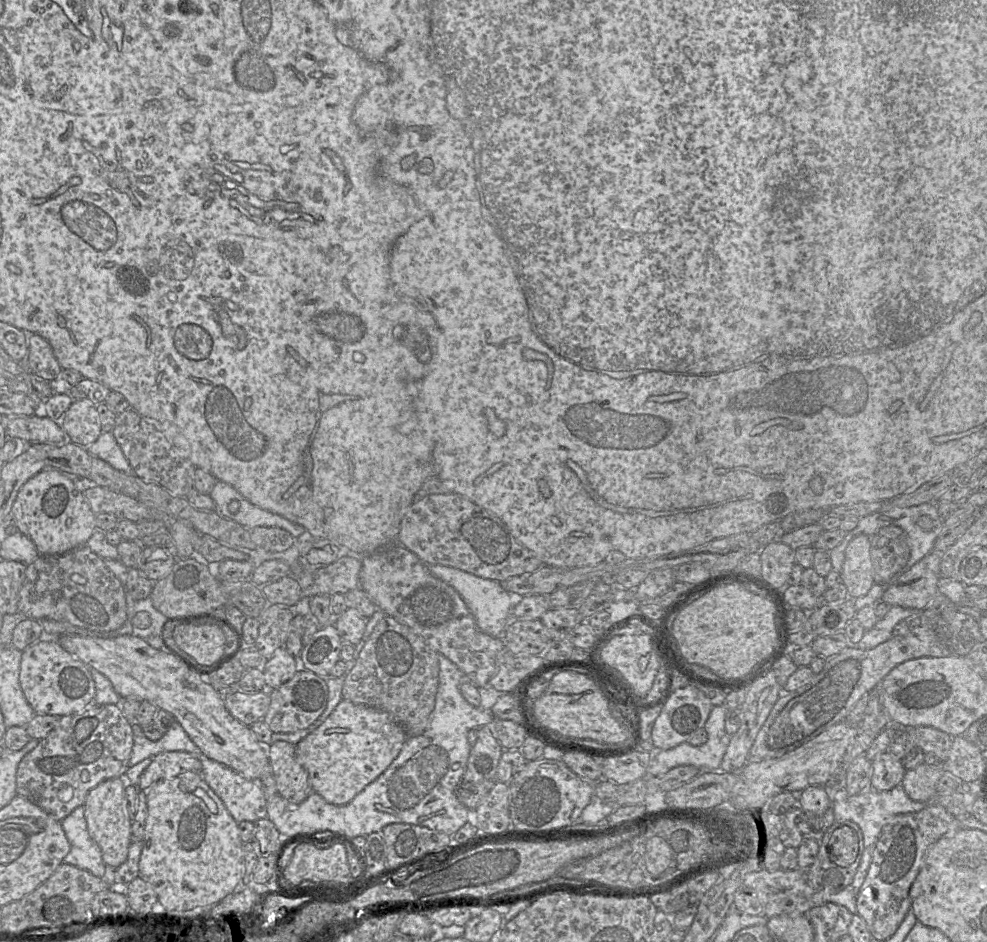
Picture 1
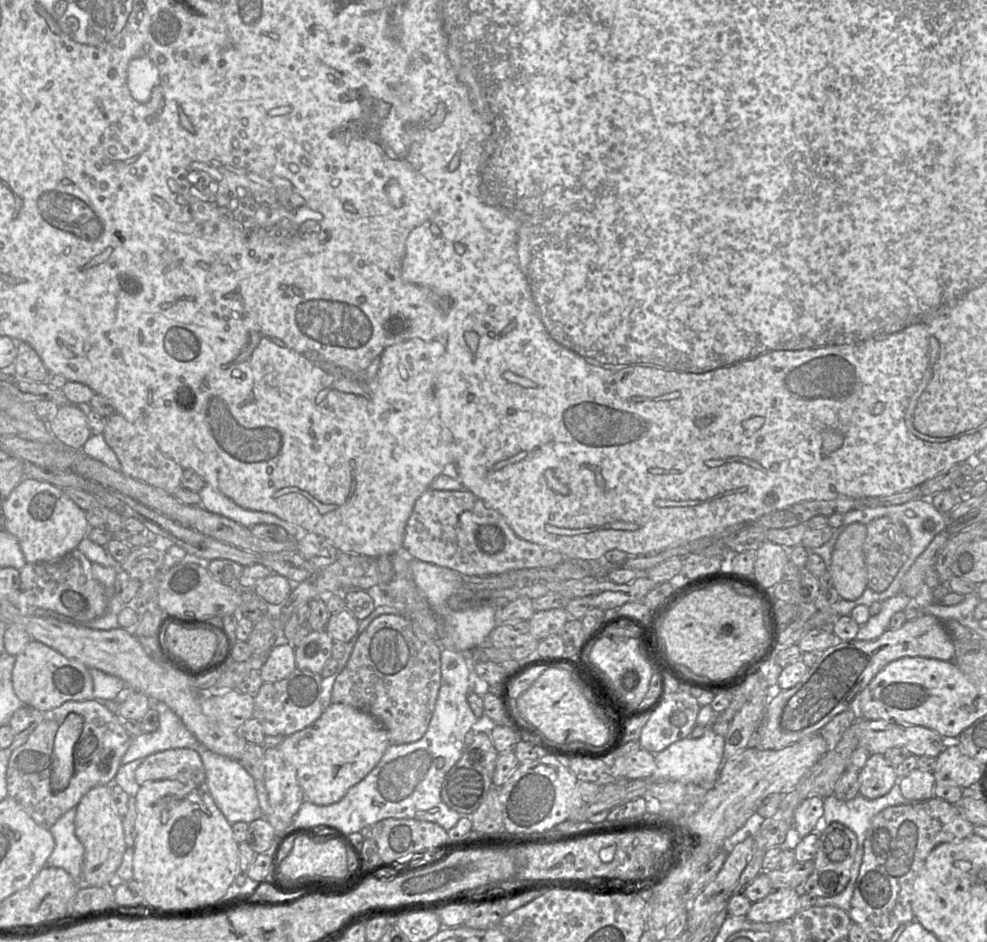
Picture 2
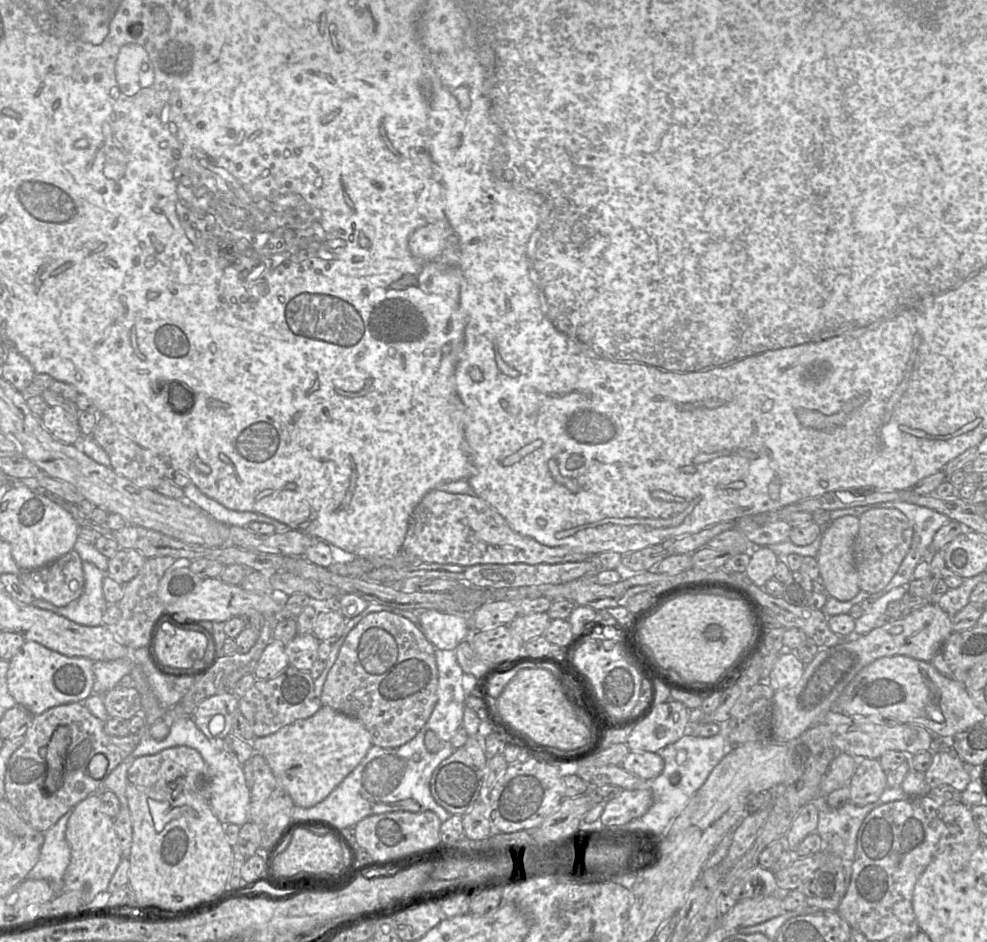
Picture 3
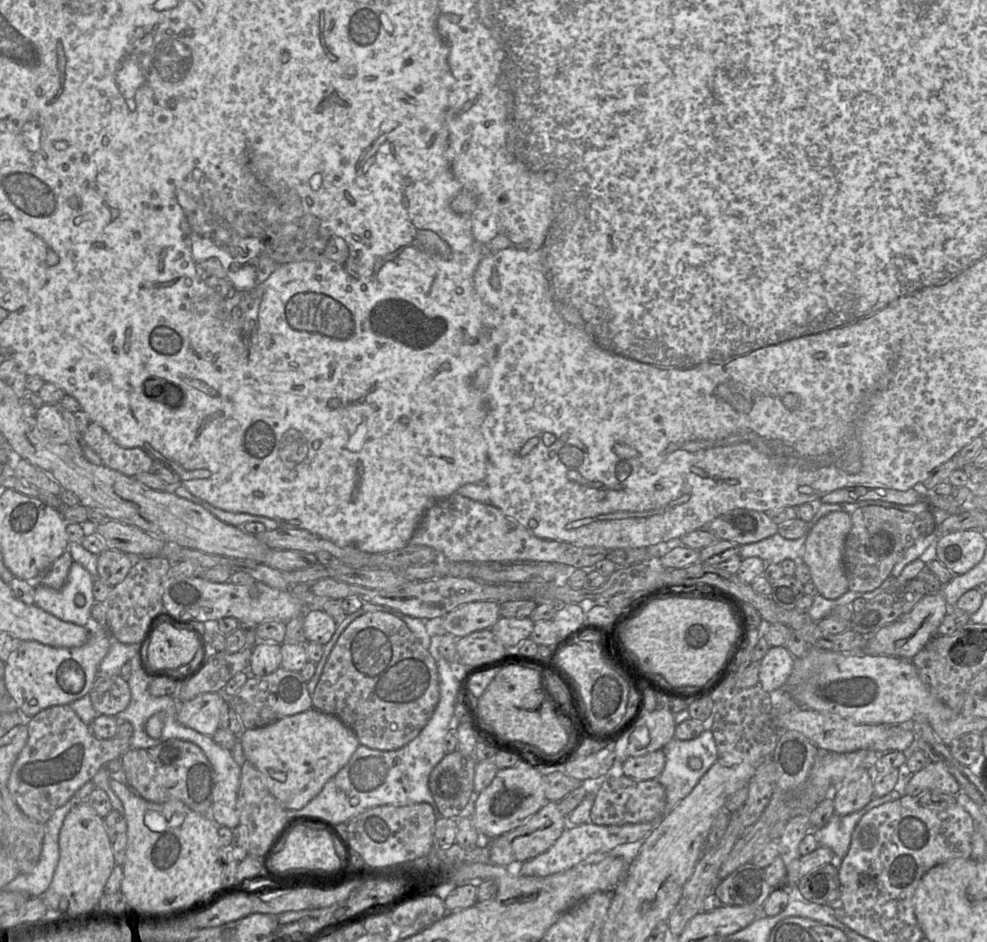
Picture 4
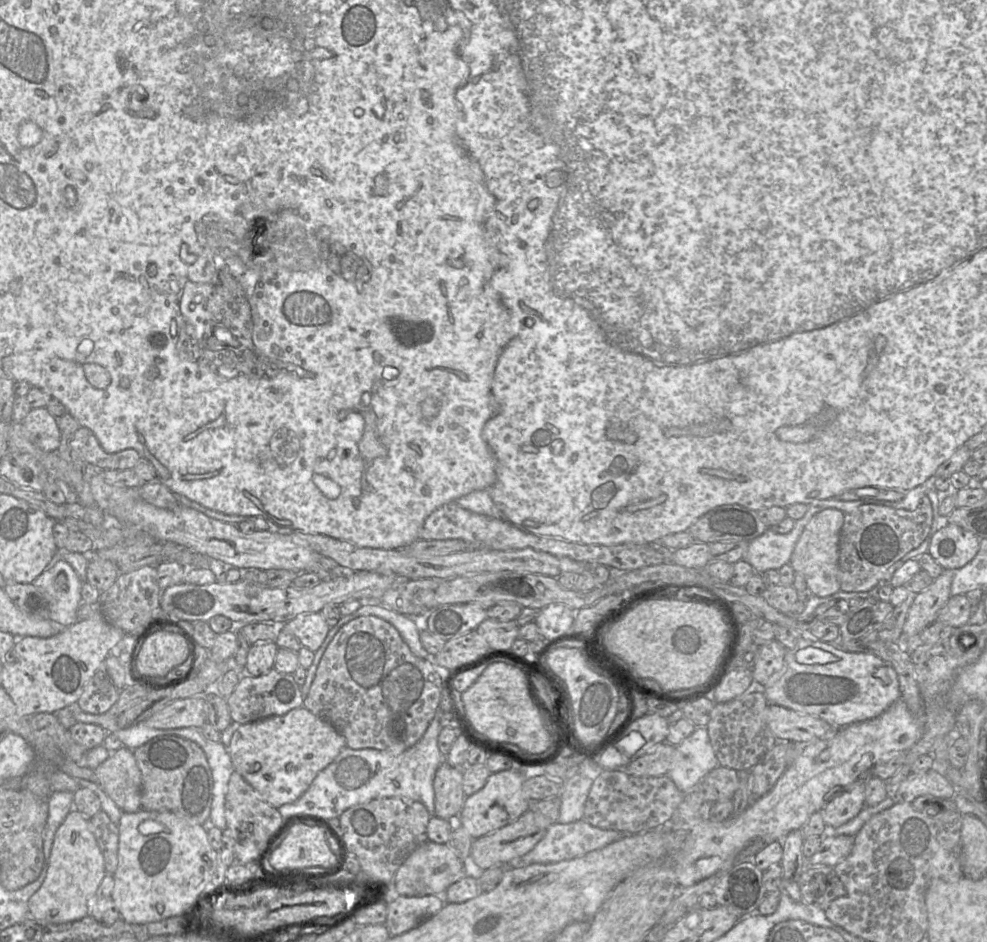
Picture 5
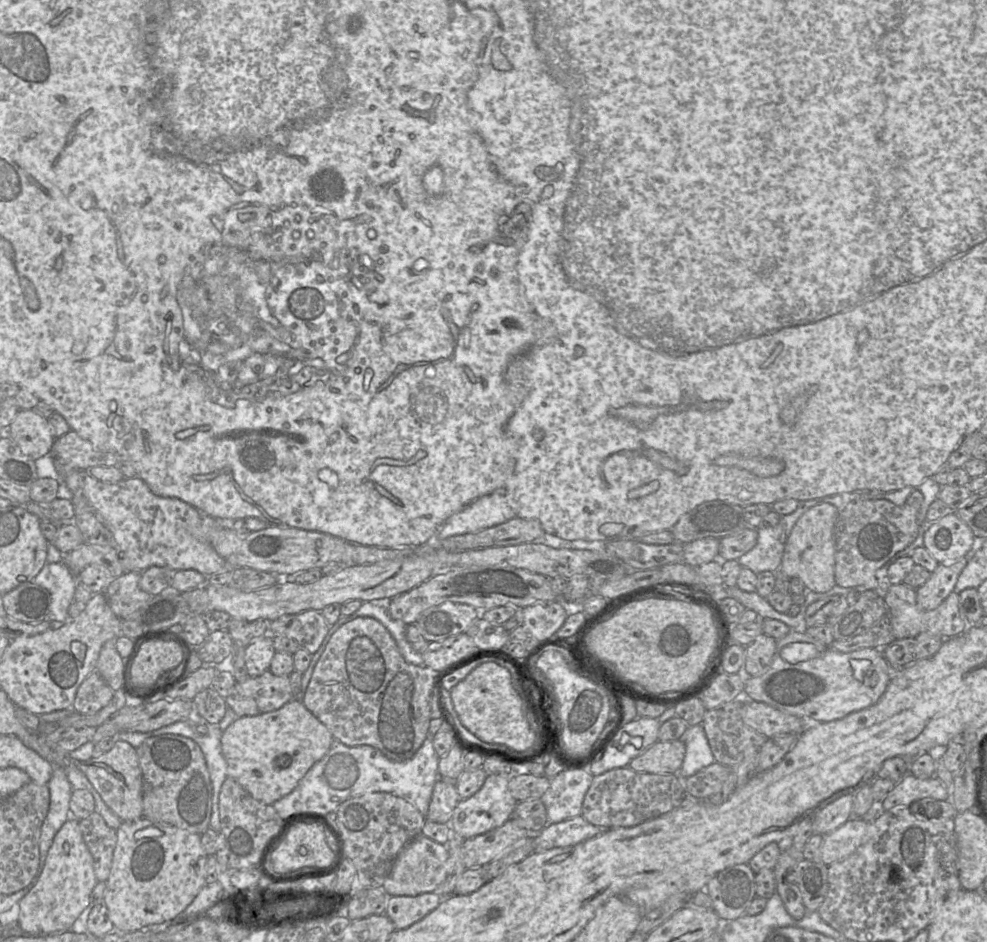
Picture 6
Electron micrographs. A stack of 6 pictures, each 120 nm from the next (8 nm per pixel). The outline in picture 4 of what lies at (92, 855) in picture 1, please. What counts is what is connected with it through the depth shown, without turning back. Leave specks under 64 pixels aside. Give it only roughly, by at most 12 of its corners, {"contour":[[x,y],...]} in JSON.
{"contour":[[72,801],[44,824],[40,859],[2,890],[41,897],[59,861],[58,838]]}

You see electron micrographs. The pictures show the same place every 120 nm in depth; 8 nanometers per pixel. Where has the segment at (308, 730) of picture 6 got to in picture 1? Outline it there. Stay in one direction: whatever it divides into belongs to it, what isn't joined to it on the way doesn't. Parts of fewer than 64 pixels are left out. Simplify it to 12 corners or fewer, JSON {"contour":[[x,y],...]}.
{"contour":[[342,699],[295,745],[313,792],[345,805],[407,738],[390,713]]}

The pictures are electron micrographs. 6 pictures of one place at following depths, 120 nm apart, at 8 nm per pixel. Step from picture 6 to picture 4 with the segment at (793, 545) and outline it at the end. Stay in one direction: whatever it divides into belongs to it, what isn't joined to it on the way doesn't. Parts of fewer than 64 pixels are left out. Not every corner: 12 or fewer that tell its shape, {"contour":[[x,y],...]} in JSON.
{"contour":[[851,514],[810,523],[802,561],[826,599],[849,590],[843,553]]}

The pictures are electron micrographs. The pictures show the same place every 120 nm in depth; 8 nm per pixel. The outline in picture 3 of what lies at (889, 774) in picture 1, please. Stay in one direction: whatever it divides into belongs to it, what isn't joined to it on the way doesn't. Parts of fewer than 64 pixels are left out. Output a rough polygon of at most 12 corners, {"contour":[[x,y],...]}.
{"contour":[[853,756],[849,802],[876,802],[887,787],[878,759]]}

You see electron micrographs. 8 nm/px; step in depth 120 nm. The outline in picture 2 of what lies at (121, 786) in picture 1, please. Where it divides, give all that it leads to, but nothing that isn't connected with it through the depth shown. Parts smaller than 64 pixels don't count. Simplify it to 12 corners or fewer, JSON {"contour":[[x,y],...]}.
{"contour":[[111,785],[75,807],[82,883],[102,887],[126,851]]}

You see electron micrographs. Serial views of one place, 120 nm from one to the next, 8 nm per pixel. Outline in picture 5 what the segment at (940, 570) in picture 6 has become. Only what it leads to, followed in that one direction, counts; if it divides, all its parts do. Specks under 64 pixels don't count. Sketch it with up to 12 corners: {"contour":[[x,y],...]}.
{"contour":[[944,569],[916,595],[903,638],[936,621],[951,597],[954,570]]}

